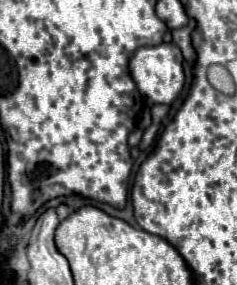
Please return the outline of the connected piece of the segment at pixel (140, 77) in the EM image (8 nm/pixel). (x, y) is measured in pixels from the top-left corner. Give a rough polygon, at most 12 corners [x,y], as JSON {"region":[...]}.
{"region":[[144,46],[128,70],[148,104],[172,104],[184,88],[182,52]]}

